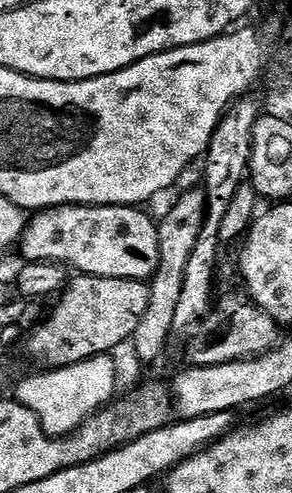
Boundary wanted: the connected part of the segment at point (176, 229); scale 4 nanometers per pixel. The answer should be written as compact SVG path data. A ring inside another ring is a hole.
M203 189L190 190L184 193L159 221L158 239L160 240L160 260L157 272L151 278L148 309L144 312L144 319L136 328L132 339L132 347L137 356L150 364L156 361L164 352L169 338L172 338L172 323L176 316L177 302L183 291L184 276L188 258L195 248L196 239L203 226L203 217L206 215L206 196Z

